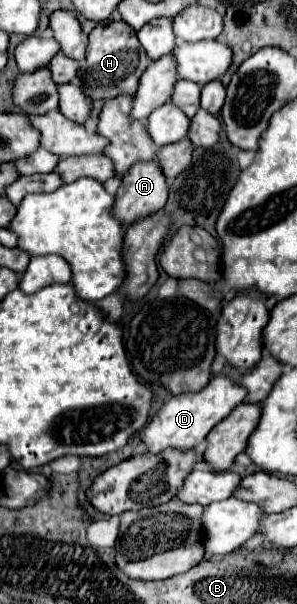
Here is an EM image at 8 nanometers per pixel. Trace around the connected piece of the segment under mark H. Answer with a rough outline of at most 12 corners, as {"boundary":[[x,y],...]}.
{"boundary":[[123,21],[89,33],[89,99],[135,93],[149,59]]}

